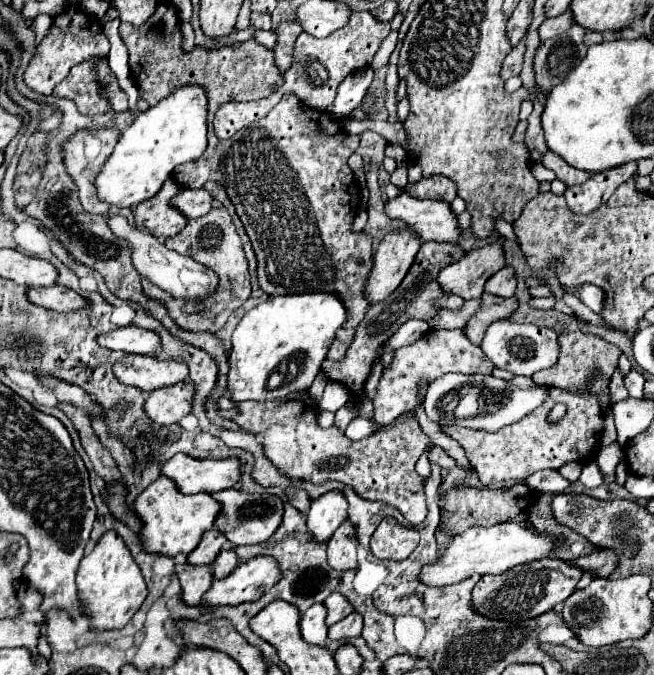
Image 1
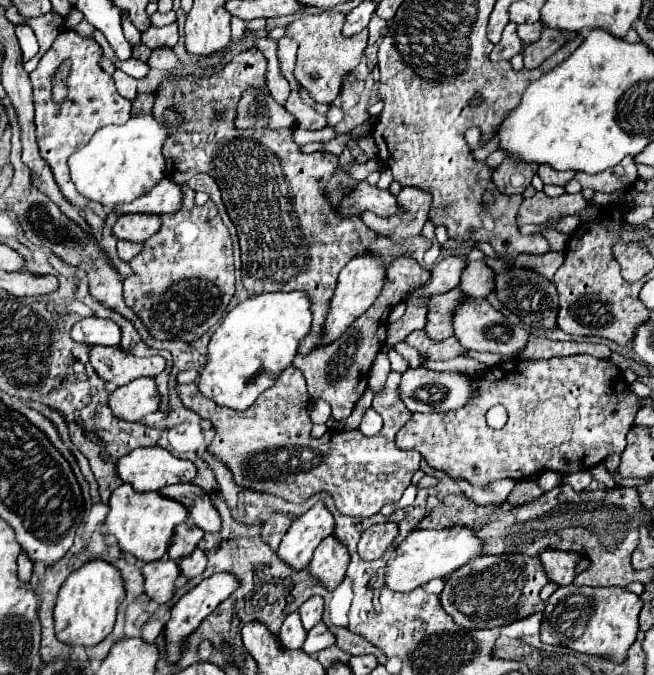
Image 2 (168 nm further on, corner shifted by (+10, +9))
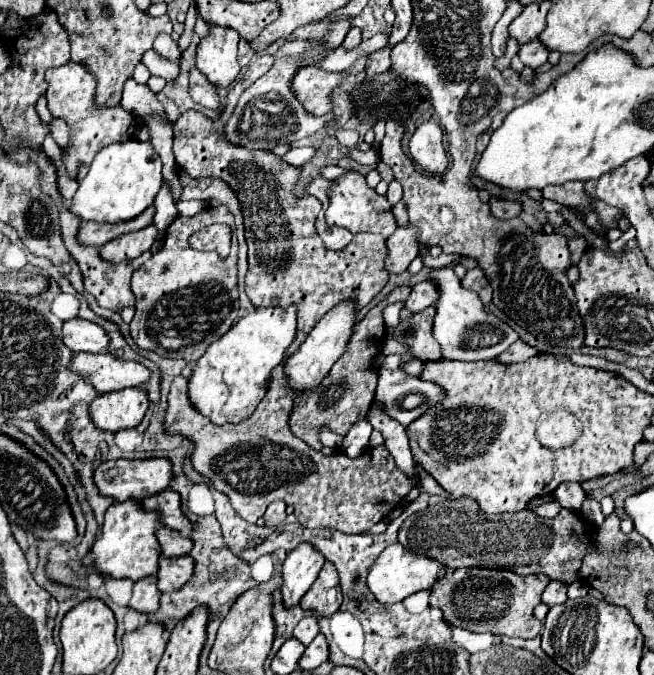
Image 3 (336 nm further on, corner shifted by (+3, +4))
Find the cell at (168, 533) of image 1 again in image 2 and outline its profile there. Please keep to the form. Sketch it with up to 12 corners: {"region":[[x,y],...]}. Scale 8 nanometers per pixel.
{"region":[[119,486],[105,532],[123,552],[167,554],[189,508],[159,492]]}

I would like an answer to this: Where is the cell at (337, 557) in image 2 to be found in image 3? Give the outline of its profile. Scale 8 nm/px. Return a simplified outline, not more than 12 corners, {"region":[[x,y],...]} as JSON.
{"region":[[326,563],[300,607],[320,617],[342,605],[338,573]]}

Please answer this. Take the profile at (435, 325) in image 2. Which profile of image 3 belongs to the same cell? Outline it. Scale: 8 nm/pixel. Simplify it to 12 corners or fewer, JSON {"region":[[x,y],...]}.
{"region":[[434,307],[400,319],[386,337],[406,345],[410,357],[440,359],[432,337]]}

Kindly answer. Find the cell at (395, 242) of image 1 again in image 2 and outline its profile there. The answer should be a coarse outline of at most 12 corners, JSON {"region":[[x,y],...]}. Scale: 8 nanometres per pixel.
{"region":[[355,256],[341,270],[323,344],[377,300],[381,258]]}

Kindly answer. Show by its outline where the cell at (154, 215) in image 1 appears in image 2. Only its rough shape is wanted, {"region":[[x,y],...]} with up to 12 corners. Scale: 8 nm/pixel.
{"region":[[119,216],[115,238],[145,242],[161,228],[161,216]]}

